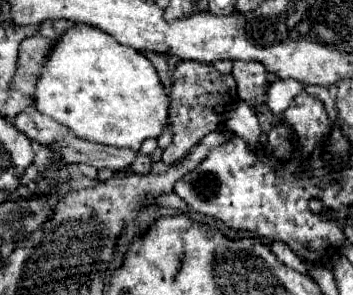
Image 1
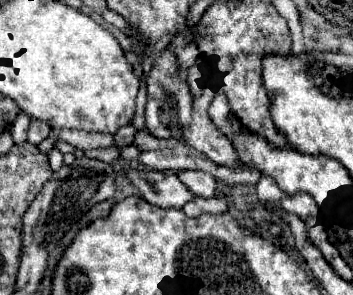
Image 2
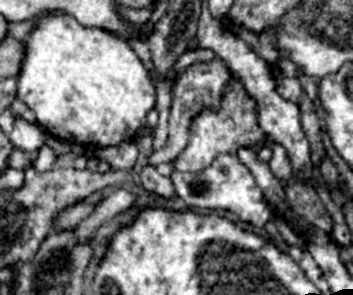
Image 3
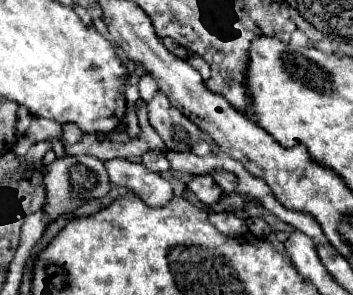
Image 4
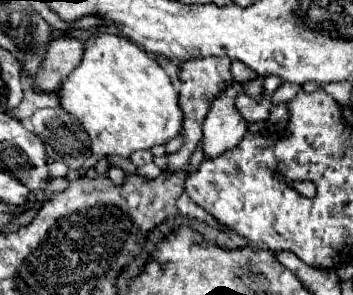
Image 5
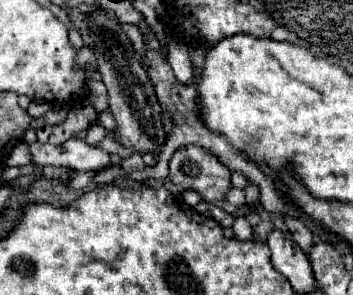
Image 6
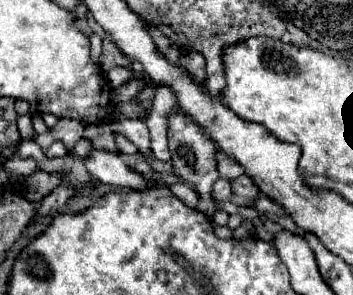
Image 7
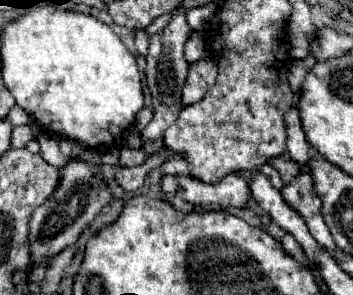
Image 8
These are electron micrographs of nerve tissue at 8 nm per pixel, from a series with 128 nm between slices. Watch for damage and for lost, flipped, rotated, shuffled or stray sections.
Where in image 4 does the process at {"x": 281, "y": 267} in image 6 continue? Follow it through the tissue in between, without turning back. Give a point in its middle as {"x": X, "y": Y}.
{"x": 305, "y": 259}

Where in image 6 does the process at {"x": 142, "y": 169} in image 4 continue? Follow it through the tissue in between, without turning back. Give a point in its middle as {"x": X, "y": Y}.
{"x": 74, "y": 153}

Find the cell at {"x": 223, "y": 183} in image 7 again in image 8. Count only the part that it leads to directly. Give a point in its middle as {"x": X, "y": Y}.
{"x": 176, "y": 167}

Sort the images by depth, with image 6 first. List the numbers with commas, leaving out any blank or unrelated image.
6, 7, 4, 2, 8, 3, 1, 5

